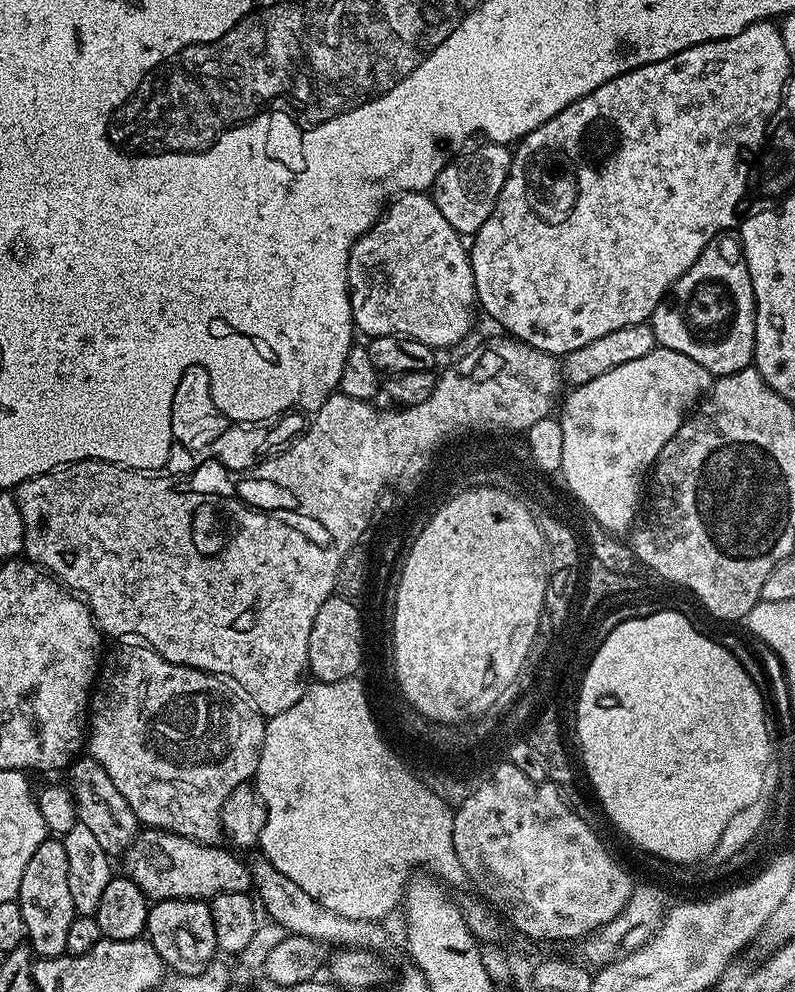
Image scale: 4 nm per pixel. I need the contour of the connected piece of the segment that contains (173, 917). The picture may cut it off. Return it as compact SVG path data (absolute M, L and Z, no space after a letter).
M157 900L149 907L146 939L173 973L194 975L217 959L212 909L204 900Z

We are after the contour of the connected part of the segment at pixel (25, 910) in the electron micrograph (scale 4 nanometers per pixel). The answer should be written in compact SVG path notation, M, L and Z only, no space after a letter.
M48 838L31 855L30 862L26 863L22 873L18 903L22 910L22 922L26 922L27 943L37 957L63 956L66 953L66 937L70 930L70 922L74 922L74 918L78 915L74 906L74 897L70 894L69 870L70 862L66 862L66 846L63 839Z

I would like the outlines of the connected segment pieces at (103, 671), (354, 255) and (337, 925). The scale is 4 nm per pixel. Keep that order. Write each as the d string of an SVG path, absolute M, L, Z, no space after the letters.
M143 642L121 644L121 648L103 657L90 693L87 755L105 768L141 825L161 828L202 844L219 841L220 811L226 798L239 784L249 783L256 775L265 717L243 695L235 696L221 677L170 662Z
M424 192L400 193L385 207L372 228L366 230L366 234L362 234L356 239L348 259L348 297L352 307L352 323L359 331L361 328L365 332L365 337L405 336L411 340L422 342L433 350L452 348L459 340L467 338L468 331L472 328L472 315L478 312L476 287L474 286L474 274L472 273L472 258L460 233L454 230L454 226L450 226L450 222L446 222L446 218L442 218L442 210L438 210L438 206L432 201L431 195Z
M266 858L251 861L252 882L255 895L258 897L259 907L277 924L284 928L285 933L293 936L305 936L314 938L328 946L347 946L349 948L369 948L371 950L383 949L388 936L384 933L384 924L374 920L355 920L354 918L342 918L334 914L332 910L326 910L298 882L286 878Z

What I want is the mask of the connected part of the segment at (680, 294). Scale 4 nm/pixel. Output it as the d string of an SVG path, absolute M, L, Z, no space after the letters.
M732 234L715 236L698 254L694 266L678 278L664 301L652 311L650 321L659 347L678 350L686 358L694 358L713 377L734 374L753 363L756 351L756 299L750 282L750 270L746 266L744 248Z

